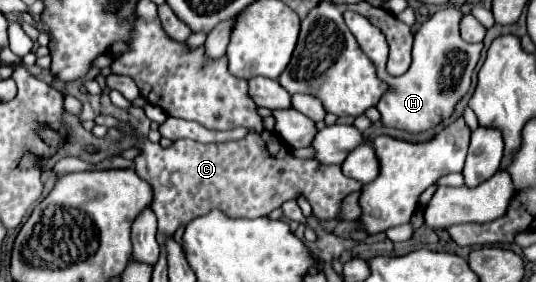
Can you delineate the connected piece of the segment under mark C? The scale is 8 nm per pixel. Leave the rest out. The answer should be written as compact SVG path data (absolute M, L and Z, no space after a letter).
M250 131L244 139L240 139L240 141L226 141L226 143L198 143L198 141L190 141L190 139L180 139L180 141L174 141L168 149L164 149L160 143L152 143L148 137L136 137L136 149L140 151L140 155L134 157L134 169L136 169L138 177L142 177L142 179L152 187L152 211L154 211L156 217L158 217L158 243L160 243L160 245L162 245L162 241L164 241L170 233L174 233L174 231L178 229L180 223L190 223L194 217L204 215L204 213L208 213L208 211L214 209L214 207L216 207L216 209L222 209L228 217L248 217L248 219L252 219L252 217L262 217L262 215L272 213L272 211L274 211L276 207L280 207L284 201L294 199L294 197L298 197L300 193L306 195L306 199L308 199L310 205L312 205L314 215L316 215L320 221L334 221L334 217L336 217L338 211L340 211L342 199L344 199L346 195L350 195L350 193L354 193L354 191L360 189L360 183L358 183L358 181L354 181L354 179L342 175L340 165L320 165L320 163L314 161L314 159L296 159L296 157L292 157L292 155L288 153L288 147L278 139L276 133L266 133L266 131L264 131L262 135L258 135L256 131Z

